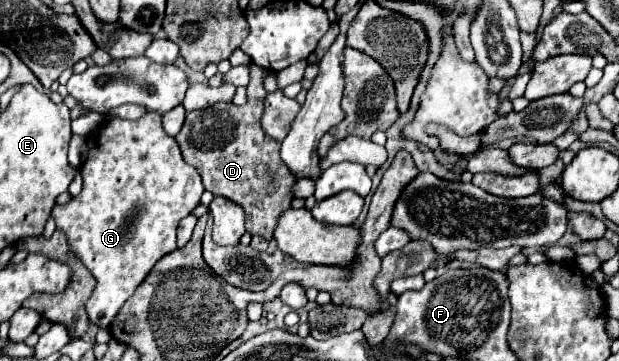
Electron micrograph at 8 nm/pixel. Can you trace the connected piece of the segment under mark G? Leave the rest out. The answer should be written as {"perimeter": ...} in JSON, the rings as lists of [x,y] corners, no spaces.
{"perimeter":[[[147,112],[139,120],[103,116],[101,126],[91,136],[87,136],[87,146],[87,160],[81,166],[83,190],[75,198],[71,198],[71,202],[63,206],[57,204],[51,216],[55,218],[57,228],[65,232],[69,250],[79,256],[81,262],[95,276],[97,286],[91,300],[85,304],[87,316],[91,322],[107,328],[113,322],[113,316],[117,316],[117,312],[125,304],[125,300],[135,292],[135,288],[157,264],[157,260],[177,248],[175,232],[179,220],[189,216],[193,208],[201,204],[203,184],[199,172],[193,166],[185,164],[177,140],[167,136],[161,126],[161,116],[157,116],[155,112]]]}

